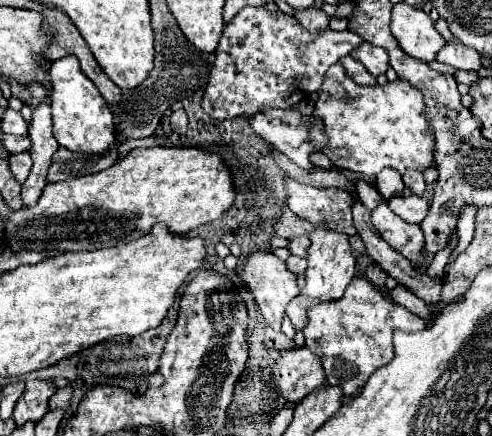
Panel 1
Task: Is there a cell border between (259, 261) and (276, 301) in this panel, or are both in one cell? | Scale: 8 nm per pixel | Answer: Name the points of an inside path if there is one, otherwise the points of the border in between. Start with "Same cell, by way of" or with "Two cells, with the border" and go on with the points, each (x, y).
Same cell, by way of (266, 281)

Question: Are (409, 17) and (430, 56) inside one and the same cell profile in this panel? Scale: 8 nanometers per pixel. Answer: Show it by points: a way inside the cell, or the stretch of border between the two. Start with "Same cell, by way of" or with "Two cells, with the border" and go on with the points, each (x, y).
Same cell, by way of (423, 32), (427, 53)

